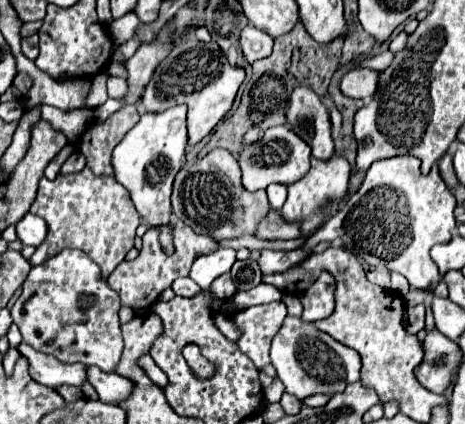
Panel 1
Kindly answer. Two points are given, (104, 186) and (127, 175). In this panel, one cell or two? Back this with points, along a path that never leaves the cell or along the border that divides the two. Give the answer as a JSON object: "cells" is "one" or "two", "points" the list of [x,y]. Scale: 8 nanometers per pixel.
{"cells":"two","points":[[114,177],[118,183],[121,183],[128,190],[129,198],[131,198],[131,202],[134,204],[142,221]]}

